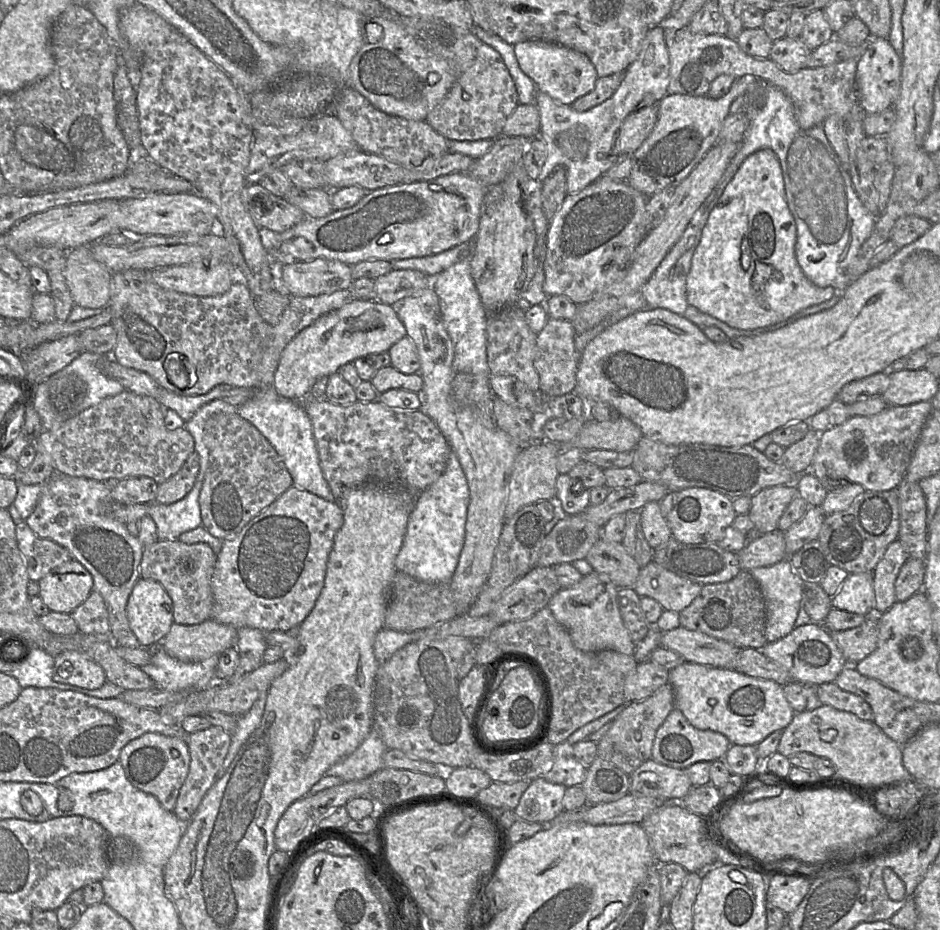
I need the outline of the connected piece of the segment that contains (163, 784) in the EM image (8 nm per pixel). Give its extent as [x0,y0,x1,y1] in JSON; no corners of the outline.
[118,733,190,812]

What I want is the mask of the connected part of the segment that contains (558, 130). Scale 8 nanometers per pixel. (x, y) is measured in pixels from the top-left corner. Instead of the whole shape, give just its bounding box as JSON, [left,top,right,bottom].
[535,25,670,195]

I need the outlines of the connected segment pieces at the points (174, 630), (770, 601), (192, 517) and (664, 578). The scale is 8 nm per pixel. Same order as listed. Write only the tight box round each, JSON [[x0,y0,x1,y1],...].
[[162,619,238,662],[749,559,804,643],[147,477,204,540],[632,560,702,613]]

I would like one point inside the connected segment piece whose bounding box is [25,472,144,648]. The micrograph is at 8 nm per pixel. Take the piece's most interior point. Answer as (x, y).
(69, 512)

